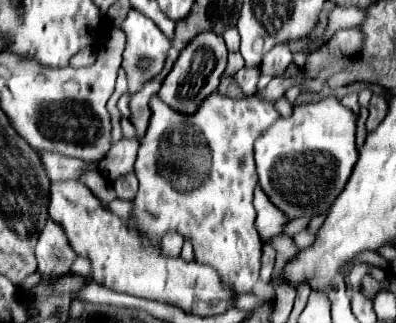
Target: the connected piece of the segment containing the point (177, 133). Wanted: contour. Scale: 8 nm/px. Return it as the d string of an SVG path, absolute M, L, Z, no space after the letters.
M213 92L211 96L207 96L203 100L203 104L199 106L197 114L193 116L183 116L175 110L171 110L169 106L165 106L159 96L153 96L151 98L151 122L149 122L149 130L147 134L143 136L141 140L141 146L139 146L139 154L137 154L137 162L135 162L135 174L139 178L139 192L137 192L137 198L133 200L135 204L135 210L131 214L131 220L135 220L135 226L139 226L139 230L143 230L147 236L155 238L157 242L163 238L165 232L169 230L177 230L183 238L191 240L193 242L193 250L195 250L195 260L201 262L201 264L207 264L207 266L213 266L219 276L225 280L225 282L231 282L235 286L235 290L239 294L249 294L255 286L255 282L259 280L259 270L261 270L261 254L263 254L263 242L259 240L259 234L255 230L255 210L253 210L253 190L257 186L257 172L255 172L255 160L253 160L253 144L255 140L261 136L261 132L265 128L269 128L277 118L279 118L279 112L275 110L275 102L271 100L265 100L265 98L259 98L259 96L241 96L241 98L229 98L229 96L223 96L219 92Z

